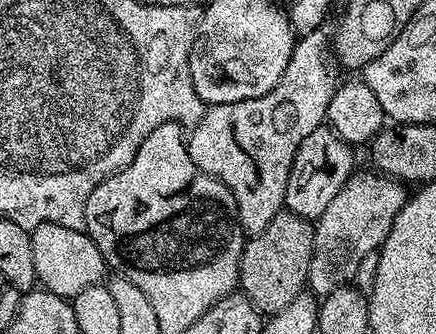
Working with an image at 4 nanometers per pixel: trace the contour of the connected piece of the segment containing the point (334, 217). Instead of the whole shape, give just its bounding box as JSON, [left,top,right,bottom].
[307,171,410,298]

